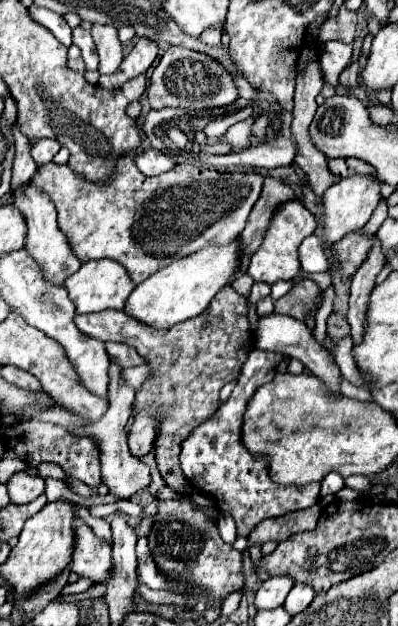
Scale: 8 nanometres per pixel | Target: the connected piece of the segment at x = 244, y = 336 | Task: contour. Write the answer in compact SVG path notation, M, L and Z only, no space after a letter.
M225 286L211 300L211 306L203 314L169 330L155 330L117 310L105 310L103 314L77 314L75 326L89 338L97 338L101 342L125 342L133 346L143 358L147 358L151 368L157 370L157 376L141 392L137 392L135 406L139 410L157 404L171 406L173 420L165 418L159 426L155 458L167 486L179 492L187 484L179 468L179 450L183 438L187 438L201 422L215 414L219 408L219 390L229 380L239 376L247 352L253 348L253 334L247 320L247 298L237 294L231 286Z

